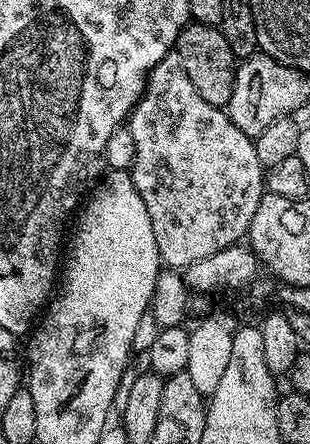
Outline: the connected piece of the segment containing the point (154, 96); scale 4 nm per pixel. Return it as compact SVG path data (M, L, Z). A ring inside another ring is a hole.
M174 52L166 54L147 75L147 87L143 90L143 95L139 97L139 103L130 112L129 129L133 136L133 148L135 149L129 173L137 192L141 192L141 200L145 200L145 208L149 212L149 220L153 224L153 236L164 267L186 268L192 266L197 260L212 258L219 250L236 245L240 240L248 237L253 212L257 212L257 204L265 193L265 167L261 164L261 160L257 160L257 148L254 141L233 124L226 109L209 104L209 100L202 98L201 92L197 92L197 88L193 88L193 80L189 80L188 74L185 73L185 68L181 64L181 56L177 56Z

